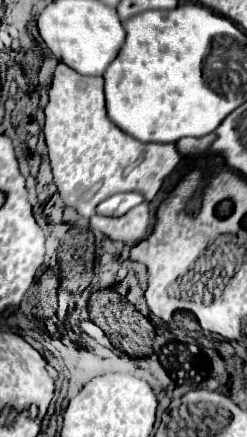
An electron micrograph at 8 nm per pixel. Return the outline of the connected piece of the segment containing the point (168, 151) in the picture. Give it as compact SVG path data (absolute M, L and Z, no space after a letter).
M58 63L50 85L50 101L44 109L44 137L50 155L54 183L62 201L90 219L96 205L120 191L138 191L152 201L166 175L174 171L182 155L174 143L142 143L116 127L104 103L104 79L84 77L64 63Z

